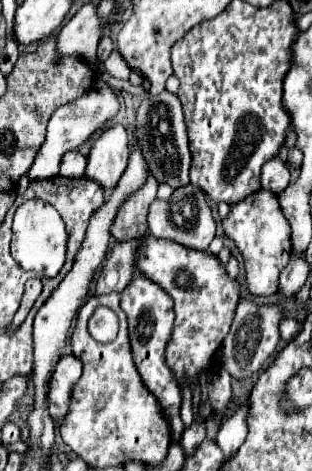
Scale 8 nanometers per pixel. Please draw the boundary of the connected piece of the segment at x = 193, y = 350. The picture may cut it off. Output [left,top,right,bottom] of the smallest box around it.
[138,237,240,389]

